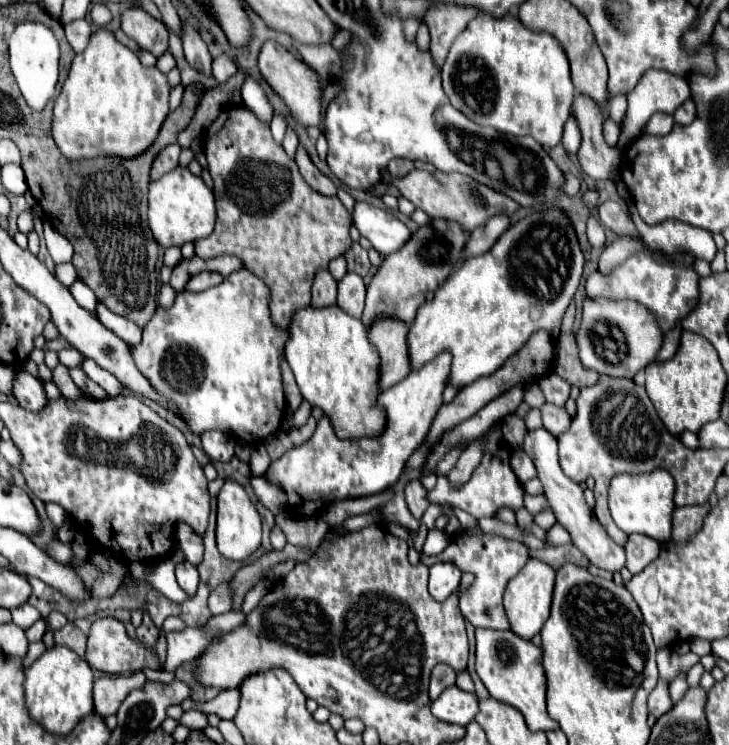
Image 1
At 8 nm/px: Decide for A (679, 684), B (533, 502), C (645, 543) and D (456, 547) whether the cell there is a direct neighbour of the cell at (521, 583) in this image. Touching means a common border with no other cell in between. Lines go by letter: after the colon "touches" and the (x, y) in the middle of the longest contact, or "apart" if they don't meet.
A: apart
B: apart
C: apart
D: touches (503, 593)

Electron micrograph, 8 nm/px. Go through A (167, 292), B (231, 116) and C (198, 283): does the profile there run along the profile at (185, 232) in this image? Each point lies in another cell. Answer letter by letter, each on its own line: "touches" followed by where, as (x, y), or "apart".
A: apart
B: touches (215, 219)
C: apart

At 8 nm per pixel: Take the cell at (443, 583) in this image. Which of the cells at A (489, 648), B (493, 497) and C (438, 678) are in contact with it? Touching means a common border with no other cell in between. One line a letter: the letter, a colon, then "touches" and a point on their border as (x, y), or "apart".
A: apart
B: apart
C: apart

